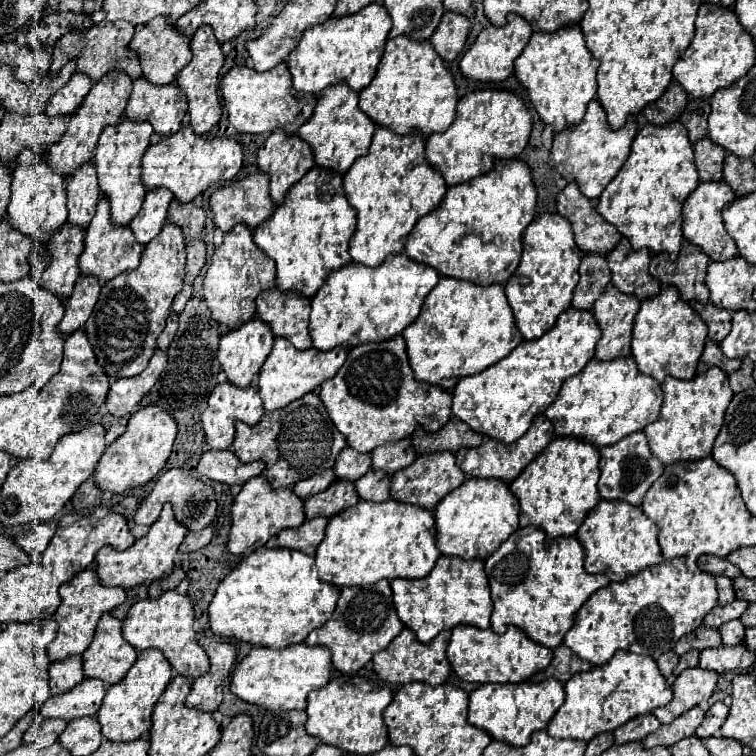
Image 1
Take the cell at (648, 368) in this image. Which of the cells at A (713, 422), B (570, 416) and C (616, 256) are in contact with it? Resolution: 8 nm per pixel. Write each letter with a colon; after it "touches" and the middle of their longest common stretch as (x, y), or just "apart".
A: touches (677, 377)
B: touches (642, 372)
C: touches (653, 295)

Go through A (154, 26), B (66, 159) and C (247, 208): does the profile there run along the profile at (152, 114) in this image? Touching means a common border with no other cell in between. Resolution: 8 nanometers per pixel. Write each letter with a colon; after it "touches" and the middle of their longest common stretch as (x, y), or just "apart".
A: touches (155, 83)
B: touches (128, 98)
C: apart

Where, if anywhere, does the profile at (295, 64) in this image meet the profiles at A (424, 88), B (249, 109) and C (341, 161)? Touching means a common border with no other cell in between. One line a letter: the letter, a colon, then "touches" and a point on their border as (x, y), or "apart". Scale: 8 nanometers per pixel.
A: touches (377, 67)
B: touches (291, 78)
C: touches (337, 82)

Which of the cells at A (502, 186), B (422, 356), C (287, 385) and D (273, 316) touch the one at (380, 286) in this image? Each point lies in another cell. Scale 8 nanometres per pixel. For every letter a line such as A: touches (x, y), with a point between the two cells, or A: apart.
A: touches (422, 262)
B: touches (421, 306)
C: touches (330, 348)
D: touches (308, 323)

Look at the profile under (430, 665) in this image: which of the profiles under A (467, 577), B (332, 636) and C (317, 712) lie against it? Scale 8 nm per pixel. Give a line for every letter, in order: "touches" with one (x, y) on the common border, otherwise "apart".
A: touches (424, 641)
B: touches (387, 645)
C: touches (385, 682)

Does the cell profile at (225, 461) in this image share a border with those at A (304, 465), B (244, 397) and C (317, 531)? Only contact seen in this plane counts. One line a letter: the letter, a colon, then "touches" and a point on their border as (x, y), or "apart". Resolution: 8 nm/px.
A: touches (249, 461)
B: touches (218, 448)
C: apart

